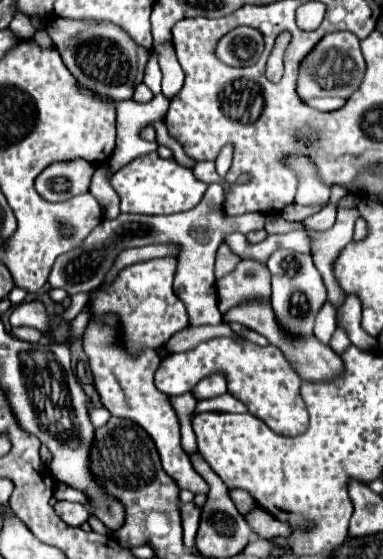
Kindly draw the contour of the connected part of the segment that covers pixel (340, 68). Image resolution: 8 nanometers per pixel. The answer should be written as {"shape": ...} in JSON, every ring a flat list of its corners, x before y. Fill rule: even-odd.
{"shape":[[348,30,330,32,300,62,296,90,298,90,300,98,340,96,340,98,328,98,326,104,324,104,324,110,336,110,344,104,342,98,348,98,354,90,358,90,362,72,364,72,364,58,362,58,362,52,360,52,360,44,356,44,356,36],[332,36,338,36,338,38,332,38],[356,76,358,76,358,80,356,80]]}

